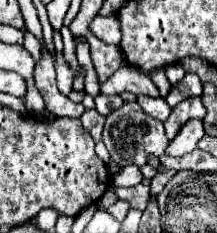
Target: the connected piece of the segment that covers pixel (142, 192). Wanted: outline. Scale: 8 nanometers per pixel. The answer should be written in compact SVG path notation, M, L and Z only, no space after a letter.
M144 184L128 188L113 187L112 192L120 200L126 200L133 209L144 210L148 205L148 186L144 186Z

